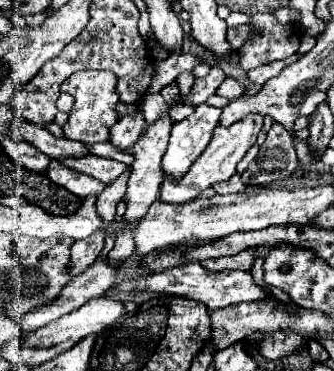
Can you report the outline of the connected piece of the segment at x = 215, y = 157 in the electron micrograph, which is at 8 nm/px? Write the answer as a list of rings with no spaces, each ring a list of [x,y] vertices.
[[[249,113],[245,115],[241,121],[229,125],[229,127],[221,127],[217,125],[213,129],[213,137],[209,141],[209,145],[205,147],[205,151],[193,161],[191,169],[179,177],[179,179],[165,179],[161,183],[161,191],[159,191],[159,201],[163,203],[187,203],[197,199],[207,187],[219,183],[219,181],[227,181],[233,173],[235,173],[235,165],[241,161],[241,157],[253,147],[253,143],[257,141],[257,135],[263,127],[263,115],[261,113]]]

